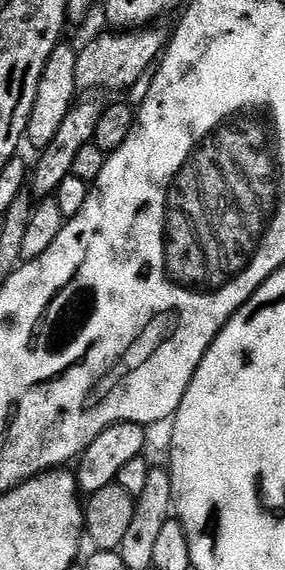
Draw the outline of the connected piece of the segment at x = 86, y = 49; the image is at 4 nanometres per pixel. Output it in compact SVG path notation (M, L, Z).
M138 26L132 30L108 30L94 38L90 44L80 46L75 62L74 82L81 90L105 90L117 92L129 88L145 71L158 63L167 47L167 32L157 26Z

